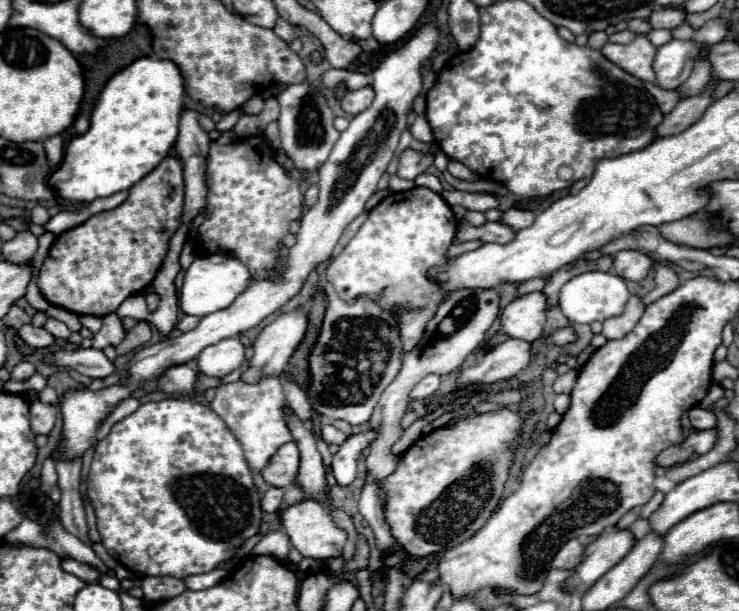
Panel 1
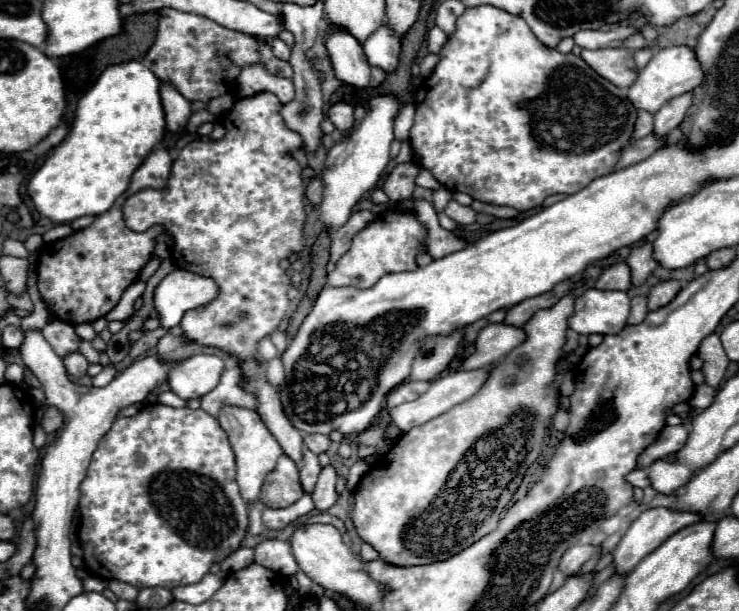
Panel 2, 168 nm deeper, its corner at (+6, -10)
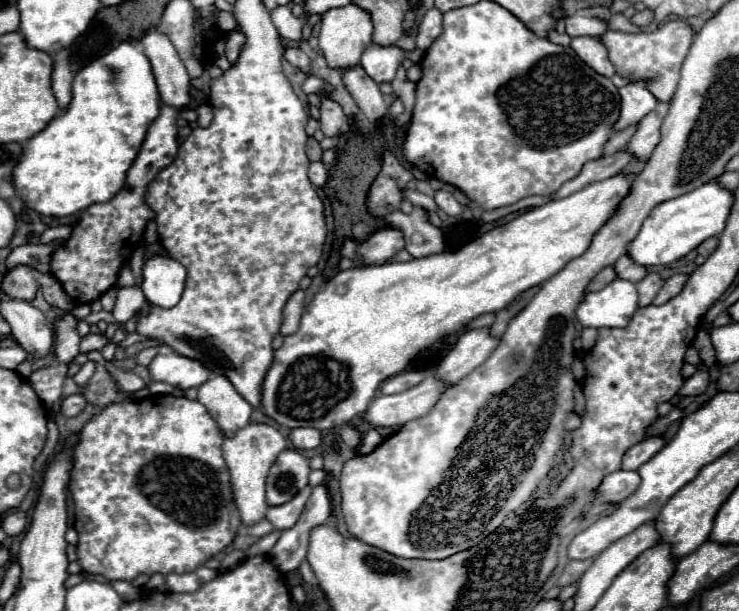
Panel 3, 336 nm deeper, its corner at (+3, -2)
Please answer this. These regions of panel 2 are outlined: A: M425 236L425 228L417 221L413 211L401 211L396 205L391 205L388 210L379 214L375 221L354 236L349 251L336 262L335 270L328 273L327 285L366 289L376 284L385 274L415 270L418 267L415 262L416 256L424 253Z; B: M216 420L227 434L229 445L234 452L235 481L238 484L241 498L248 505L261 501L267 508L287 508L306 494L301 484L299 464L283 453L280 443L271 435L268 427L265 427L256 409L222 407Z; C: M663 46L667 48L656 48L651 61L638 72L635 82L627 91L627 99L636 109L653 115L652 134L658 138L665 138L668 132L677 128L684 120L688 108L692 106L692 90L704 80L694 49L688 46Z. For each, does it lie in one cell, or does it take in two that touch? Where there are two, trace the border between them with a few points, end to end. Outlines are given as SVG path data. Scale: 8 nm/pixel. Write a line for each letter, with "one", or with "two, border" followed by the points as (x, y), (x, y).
A: one
B: two, border (283, 453), (262, 483), (259, 492), (260, 500)
C: two, border (691, 93), (685, 92), (671, 97), (654, 115)

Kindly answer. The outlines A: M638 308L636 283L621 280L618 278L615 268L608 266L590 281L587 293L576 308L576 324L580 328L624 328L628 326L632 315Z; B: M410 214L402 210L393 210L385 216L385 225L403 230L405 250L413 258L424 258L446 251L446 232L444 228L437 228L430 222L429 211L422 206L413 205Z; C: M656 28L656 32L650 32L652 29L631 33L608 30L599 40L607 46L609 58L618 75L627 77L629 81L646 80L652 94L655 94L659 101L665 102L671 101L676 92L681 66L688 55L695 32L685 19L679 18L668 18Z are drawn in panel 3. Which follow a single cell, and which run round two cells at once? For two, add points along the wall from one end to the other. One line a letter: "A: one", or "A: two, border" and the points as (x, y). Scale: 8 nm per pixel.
A: two, border (617, 278), (600, 289), (587, 292)
B: one
C: one

